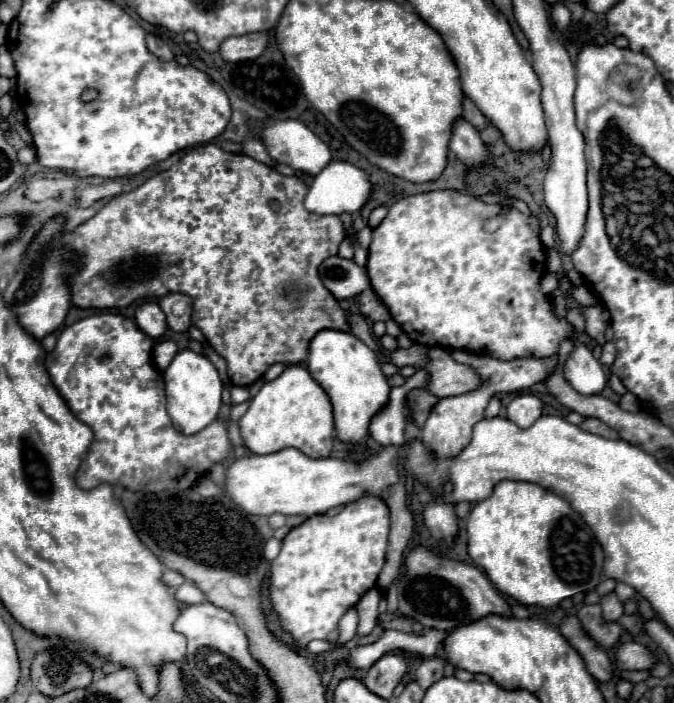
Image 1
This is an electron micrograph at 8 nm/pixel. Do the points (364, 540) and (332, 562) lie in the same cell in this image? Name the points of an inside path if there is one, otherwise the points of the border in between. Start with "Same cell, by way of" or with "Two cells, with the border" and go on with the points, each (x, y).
Same cell, by way of (366, 544), (334, 545)

